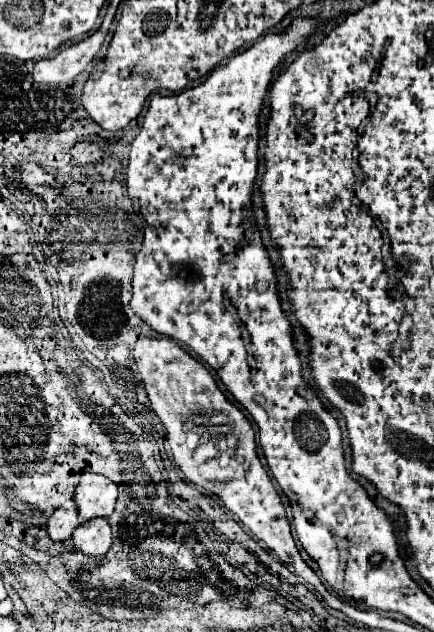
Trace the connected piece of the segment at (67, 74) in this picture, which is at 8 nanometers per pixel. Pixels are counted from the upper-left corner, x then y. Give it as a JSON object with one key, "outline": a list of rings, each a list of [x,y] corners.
{"outline":[[[105,16],[104,20],[94,34],[63,48],[53,58],[43,58],[35,64],[33,78],[38,84],[51,84],[53,86],[71,86],[77,92],[88,80],[91,71],[93,58],[101,50],[114,16]]]}

